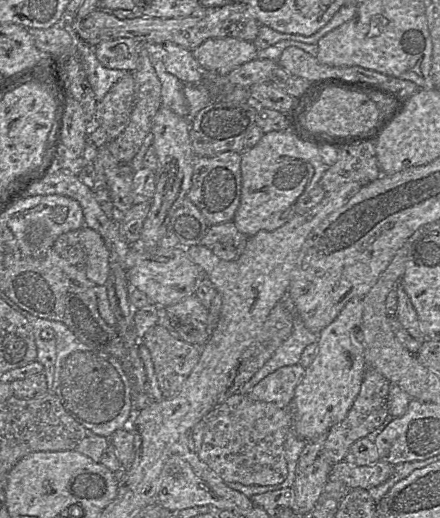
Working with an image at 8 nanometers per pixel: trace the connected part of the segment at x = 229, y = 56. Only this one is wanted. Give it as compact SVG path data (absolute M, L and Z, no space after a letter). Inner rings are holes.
M225 37L207 39L192 51L192 55L204 70L227 75L242 64L255 60L257 52L254 42Z

